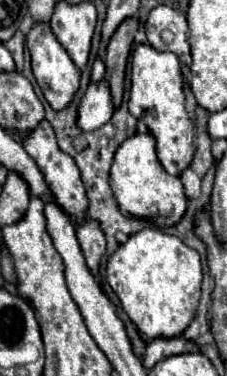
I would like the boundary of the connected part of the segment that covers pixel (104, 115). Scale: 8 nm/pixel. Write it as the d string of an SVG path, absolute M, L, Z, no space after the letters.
M101 79L97 83L91 83L85 97L81 99L77 125L83 131L95 131L111 119L113 111L115 107L111 105L111 91L107 89L107 79Z

